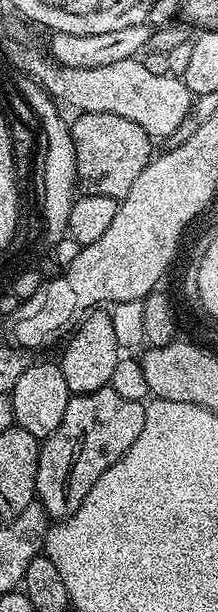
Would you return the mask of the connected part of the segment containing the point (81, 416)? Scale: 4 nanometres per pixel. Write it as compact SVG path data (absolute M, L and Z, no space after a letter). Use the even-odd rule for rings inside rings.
M112 387L96 392L76 394L64 408L60 428L41 443L36 468L37 501L54 520L71 518L80 508L84 496L92 492L92 484L112 468L136 444L136 436L144 432L145 405L136 400L124 400Z

